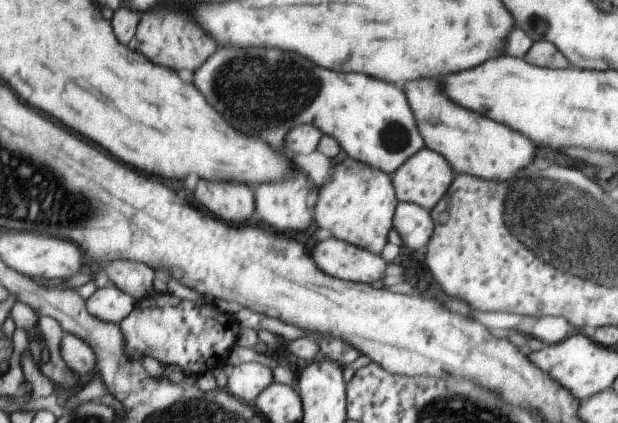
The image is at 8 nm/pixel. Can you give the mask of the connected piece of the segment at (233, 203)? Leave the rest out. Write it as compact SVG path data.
M203 179L197 189L197 199L211 213L217 213L217 217L229 221L229 225L247 223L255 211L253 189L249 189L247 185L215 183Z

